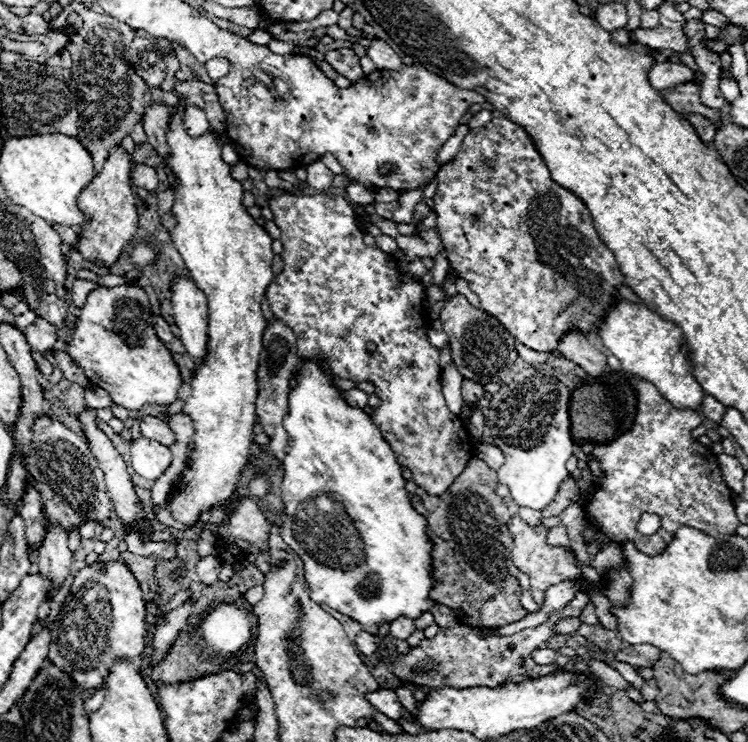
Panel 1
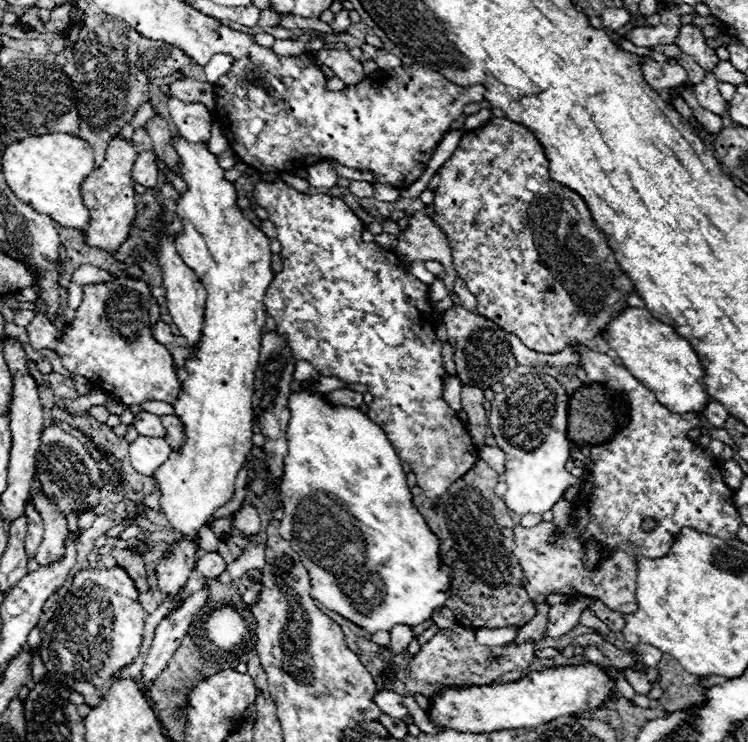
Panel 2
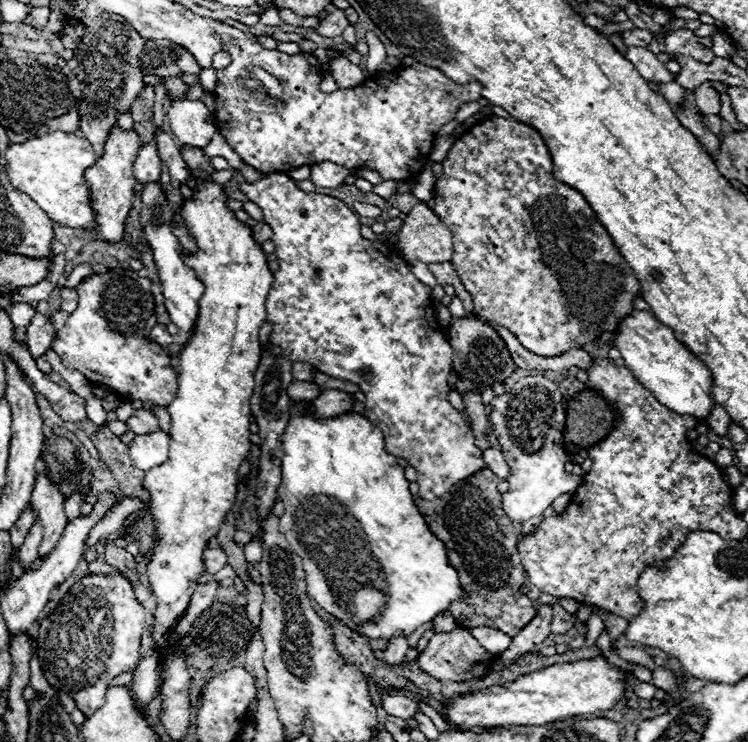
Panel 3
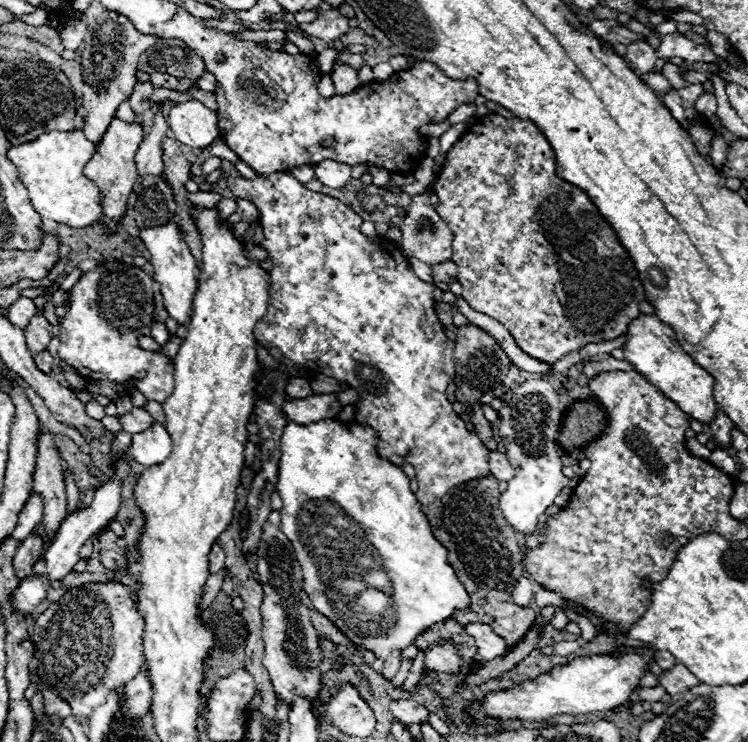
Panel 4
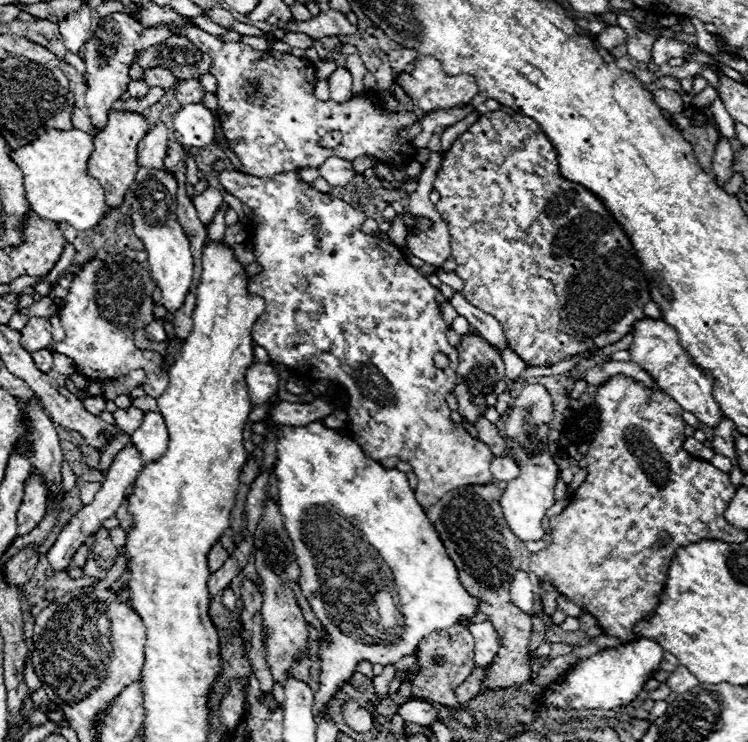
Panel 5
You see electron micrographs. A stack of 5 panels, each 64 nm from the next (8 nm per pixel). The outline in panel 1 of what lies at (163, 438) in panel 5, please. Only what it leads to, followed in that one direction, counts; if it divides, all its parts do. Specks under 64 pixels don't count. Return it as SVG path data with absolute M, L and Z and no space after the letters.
M140 436L138 440L134 440L130 444L132 468L148 480L160 478L164 474L164 470L170 466L170 460L172 460L170 448L162 446L160 442Z

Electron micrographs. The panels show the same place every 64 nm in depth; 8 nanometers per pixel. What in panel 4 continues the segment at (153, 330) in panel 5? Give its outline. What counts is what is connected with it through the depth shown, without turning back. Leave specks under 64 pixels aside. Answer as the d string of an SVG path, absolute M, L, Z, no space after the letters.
M154 322L152 326L150 326L150 336L158 342L158 344L166 344L166 340L168 340L168 330L166 330L166 326L162 324L162 322Z

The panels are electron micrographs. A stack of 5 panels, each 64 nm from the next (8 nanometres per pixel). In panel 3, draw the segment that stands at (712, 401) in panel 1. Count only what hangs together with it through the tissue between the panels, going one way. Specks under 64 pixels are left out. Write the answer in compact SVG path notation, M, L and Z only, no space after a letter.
M716 404L716 406L712 408L712 412L710 412L706 424L708 424L718 436L726 436L726 434L728 434L728 426L732 424L732 420L730 420L728 412L726 412L722 406Z

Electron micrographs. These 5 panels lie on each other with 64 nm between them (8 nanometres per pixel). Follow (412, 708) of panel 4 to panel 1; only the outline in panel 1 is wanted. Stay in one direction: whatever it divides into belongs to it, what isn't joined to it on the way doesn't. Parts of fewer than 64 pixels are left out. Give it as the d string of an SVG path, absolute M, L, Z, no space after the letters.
M380 688L380 690L376 690L376 692L370 692L366 698L368 698L370 704L376 706L378 712L386 714L388 718L394 718L394 720L402 718L402 710L404 710L404 708L402 708L402 704L400 704L400 700L398 700L398 696L396 696L394 690L384 690L384 688Z

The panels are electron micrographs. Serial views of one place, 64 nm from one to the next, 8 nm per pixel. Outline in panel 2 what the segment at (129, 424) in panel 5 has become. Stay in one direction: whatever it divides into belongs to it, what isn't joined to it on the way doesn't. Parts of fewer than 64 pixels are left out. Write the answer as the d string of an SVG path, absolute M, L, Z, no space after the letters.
M138 412L134 416L132 426L136 428L136 432L140 436L164 436L166 438L166 430L164 430L160 418L150 414L150 412Z

